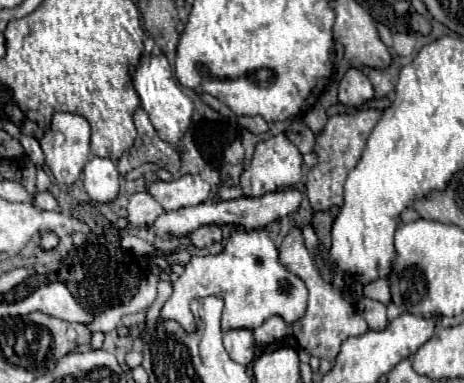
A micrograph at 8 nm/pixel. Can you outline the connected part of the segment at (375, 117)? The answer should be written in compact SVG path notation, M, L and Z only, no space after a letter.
M375 108L355 110L349 114L335 114L327 120L325 128L315 136L313 152L317 154L317 164L307 172L307 198L315 212L329 210L333 206L343 206L343 184L347 180L347 174L361 160L367 138L375 124L379 122L379 118L381 112Z

